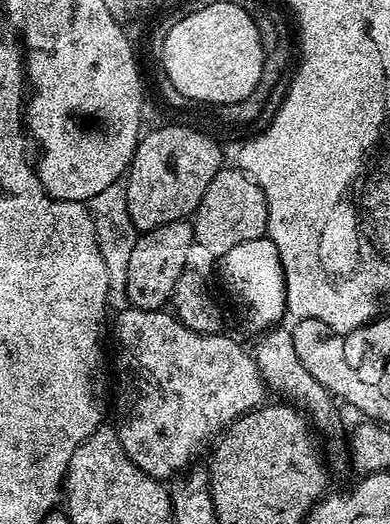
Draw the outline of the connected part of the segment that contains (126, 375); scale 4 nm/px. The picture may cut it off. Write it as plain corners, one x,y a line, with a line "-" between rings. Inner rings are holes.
124,307
117,313
120,314
117,315
116,322
113,325
111,322
110,325
111,336
112,333
116,336
116,413
120,416
120,422
115,422
114,425
116,433
121,439
121,445
125,448
126,455
139,469
146,471
146,475
157,479
165,479
164,477
172,477
175,473
181,472
180,474
183,474
193,464
191,461
195,459
200,445
206,444
208,440
211,442
221,430
231,425
233,421
265,404
266,397
264,397
264,393
266,394
266,386
264,380
260,378
260,366
257,365
255,356
249,350
247,353
234,338
227,337
227,332
199,333
190,327
186,327
176,316
164,309

